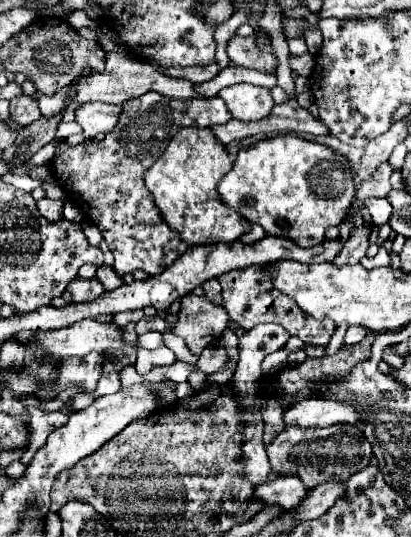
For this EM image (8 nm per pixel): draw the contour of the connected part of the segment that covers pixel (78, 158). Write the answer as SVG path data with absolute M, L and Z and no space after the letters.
M146 92L144 96L128 100L124 106L126 108L122 110L120 122L116 124L116 128L112 132L106 134L104 140L86 140L76 148L70 148L68 144L60 144L58 152L52 160L52 172L54 172L56 184L66 194L70 194L70 198L78 204L82 216L88 218L102 232L104 240L108 242L108 246L114 254L116 274L124 276L124 274L130 274L130 272L140 268L146 274L154 276L154 274L160 274L162 270L166 270L168 266L172 266L174 260L188 250L188 246L160 218L160 212L154 204L154 198L144 188L142 176L162 156L162 152L166 150L166 146L178 134L180 128L188 128L188 126L206 128L206 126L212 126L212 124L226 124L232 118L232 114L226 110L224 100L218 98L218 96L200 98L200 100L198 98L178 100L178 98L162 96L158 92Z

